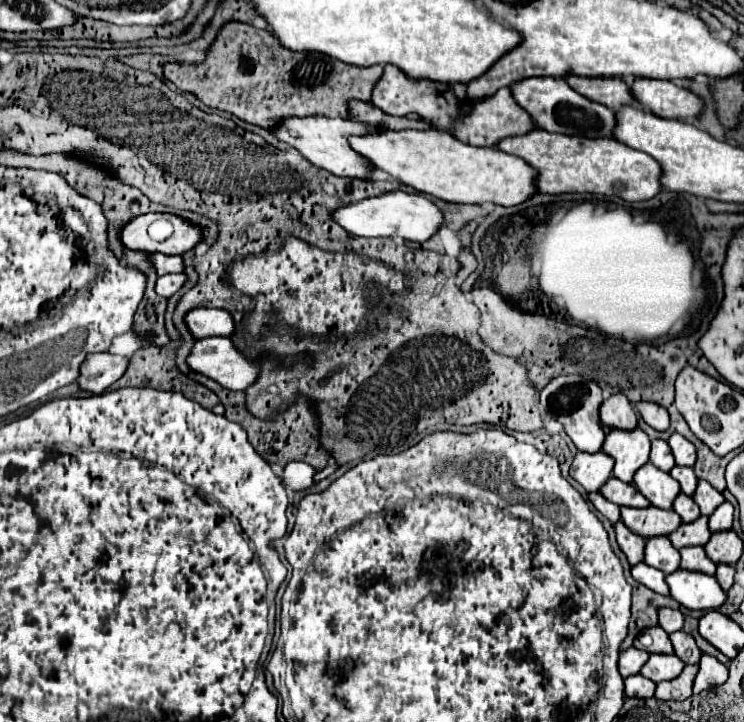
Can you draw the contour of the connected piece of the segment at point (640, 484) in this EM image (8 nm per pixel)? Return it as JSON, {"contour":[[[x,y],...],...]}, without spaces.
{"contour":[[[650,462],[638,470],[634,476],[634,486],[652,502],[652,506],[662,510],[670,510],[676,496],[680,494],[678,482],[668,472],[658,470]]]}

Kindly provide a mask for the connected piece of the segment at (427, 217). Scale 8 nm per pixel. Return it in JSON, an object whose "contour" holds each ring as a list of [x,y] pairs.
{"contour":[[[402,190],[338,208],[334,212],[334,220],[344,230],[348,230],[350,234],[356,234],[356,236],[390,238],[396,234],[398,238],[408,240],[408,242],[426,242],[444,226],[444,214],[440,212],[440,208],[434,202],[430,202],[426,196],[408,194]]]}

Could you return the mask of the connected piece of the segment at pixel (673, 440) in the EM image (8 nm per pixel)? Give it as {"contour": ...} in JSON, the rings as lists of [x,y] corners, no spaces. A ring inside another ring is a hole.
{"contour":[[[672,434],[670,440],[668,440],[670,448],[672,448],[672,454],[674,454],[674,460],[678,466],[694,466],[696,462],[696,448],[692,446],[690,440],[686,440],[682,434]]]}

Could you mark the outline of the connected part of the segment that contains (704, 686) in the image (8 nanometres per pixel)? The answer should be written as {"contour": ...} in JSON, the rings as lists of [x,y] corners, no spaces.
{"contour":[[[704,654],[700,662],[700,672],[694,680],[694,694],[702,694],[716,686],[722,686],[728,680],[728,668],[720,664],[714,656]]]}

